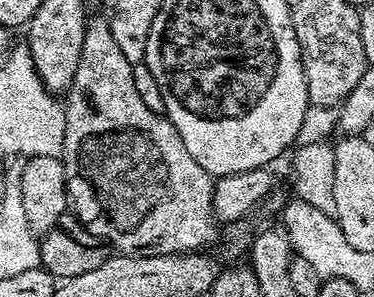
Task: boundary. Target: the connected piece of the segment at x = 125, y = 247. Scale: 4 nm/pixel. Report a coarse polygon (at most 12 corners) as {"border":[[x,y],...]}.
{"border":[[108,16],[64,94],[68,208],[127,257],[195,253],[214,178],[139,99]]}

